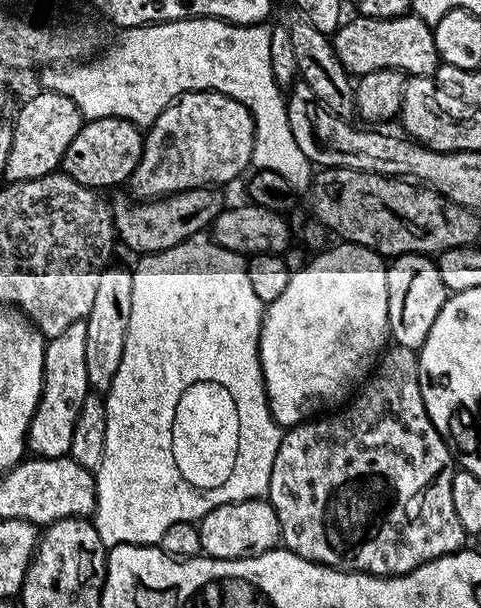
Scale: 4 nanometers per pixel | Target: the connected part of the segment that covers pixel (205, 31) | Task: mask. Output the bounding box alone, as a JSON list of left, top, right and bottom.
[39,16,314,194]

